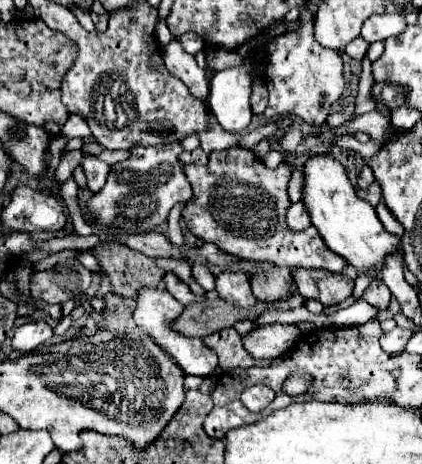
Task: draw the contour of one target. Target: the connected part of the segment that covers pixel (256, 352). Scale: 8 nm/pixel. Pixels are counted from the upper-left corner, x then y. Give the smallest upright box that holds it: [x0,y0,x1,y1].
[242,323,300,359]

